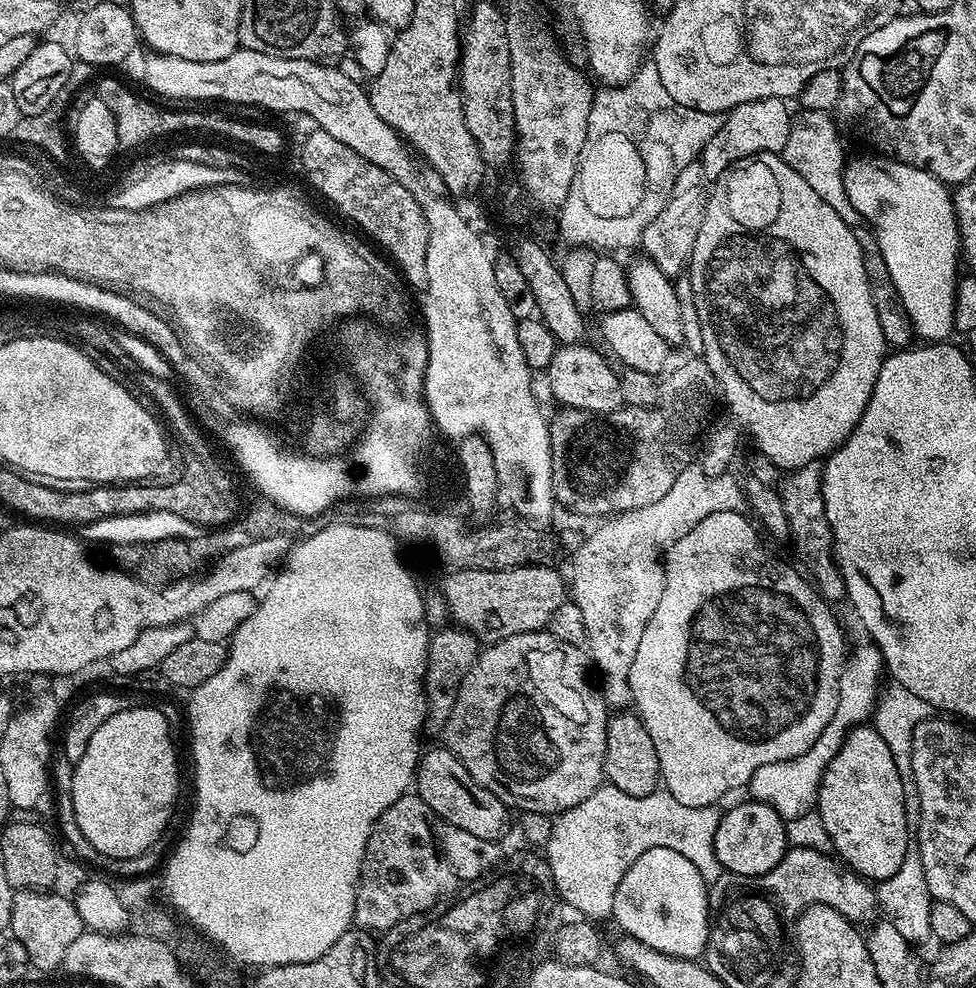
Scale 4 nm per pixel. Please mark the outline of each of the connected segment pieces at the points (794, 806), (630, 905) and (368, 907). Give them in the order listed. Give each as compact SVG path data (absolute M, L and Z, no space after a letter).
M865 642L865 644L860 644L857 646L856 649L849 651L847 653L845 662L844 662L844 668L840 671L840 681L838 682L838 698L840 701L838 702L838 706L834 710L834 718L828 723L826 726L826 730L822 730L822 734L818 734L818 742L814 742L814 746L810 746L810 750L806 754L802 754L801 756L795 756L794 758L790 758L789 760L779 760L778 762L770 762L766 766L760 766L758 770L754 770L754 774L749 778L747 785L746 785L746 791L749 792L750 795L753 796L751 799L755 801L757 805L760 804L769 804L770 807L773 808L774 811L777 812L778 815L781 816L782 820L784 822L793 820L794 818L802 818L802 814L806 814L807 812L813 811L817 807L818 801L820 799L820 783L822 782L822 778L824 777L824 771L826 770L826 766L830 766L830 762L834 758L834 754L838 754L838 750L842 746L842 742L844 739L847 738L848 733L852 731L853 728L859 728L861 725L865 723L864 720L873 715L876 701L878 699L878 689L881 687L880 684L880 672L882 676L882 669L884 668L884 656L881 654L879 648L876 647L875 644L871 642Z
M652 847L646 850L646 853L639 855L619 880L611 917L613 921L616 920L625 935L632 936L636 941L650 946L658 953L682 957L684 960L696 960L707 951L708 947L708 889L704 875L688 858L676 850Z
M405 794L394 802L394 806L386 809L368 839L368 845L364 851L364 862L360 870L360 882L356 885L356 901L354 902L354 914L352 919L355 927L362 928L366 932L379 934L427 908L435 906L439 900L447 901L452 891L458 887L456 871L446 862L436 843L434 824L430 819L428 807L422 802L422 798L415 794Z

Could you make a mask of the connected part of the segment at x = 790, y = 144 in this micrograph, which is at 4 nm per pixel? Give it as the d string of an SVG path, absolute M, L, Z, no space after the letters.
M809 108L800 110L800 113L797 111L792 117L790 138L786 138L782 155L790 170L798 170L798 174L802 174L804 181L813 188L814 194L818 194L818 198L822 198L822 202L826 202L826 206L833 208L848 224L856 226L861 223L861 218L844 192L846 159L836 128L837 121L827 112Z

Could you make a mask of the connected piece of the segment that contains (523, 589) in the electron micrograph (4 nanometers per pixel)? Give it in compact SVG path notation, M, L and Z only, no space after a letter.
M541 562L510 570L457 568L449 571L444 580L444 604L452 615L451 623L464 628L485 645L496 644L514 634L547 629L550 614L566 598L566 580L546 565Z

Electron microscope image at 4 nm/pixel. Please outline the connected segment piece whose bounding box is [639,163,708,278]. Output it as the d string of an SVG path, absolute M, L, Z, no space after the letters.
M699 163L686 166L686 170L678 174L674 190L670 190L668 195L666 206L662 206L658 218L654 218L654 222L650 222L650 226L646 226L646 230L640 236L639 247L644 248L643 255L652 260L654 266L662 270L662 274L676 278L689 267L694 242L698 238L698 226L702 226L707 201L706 177Z

